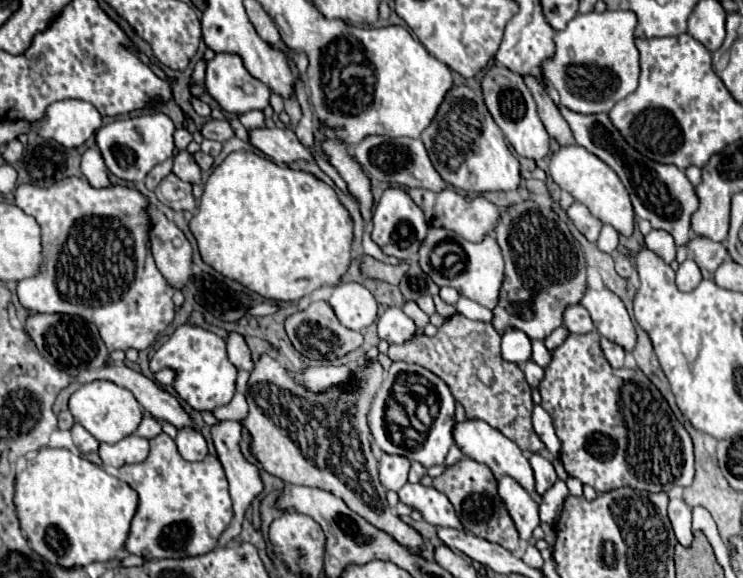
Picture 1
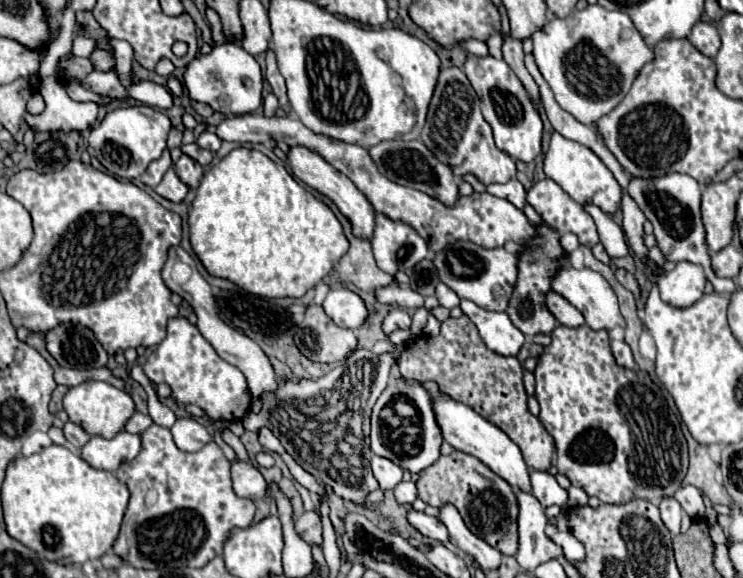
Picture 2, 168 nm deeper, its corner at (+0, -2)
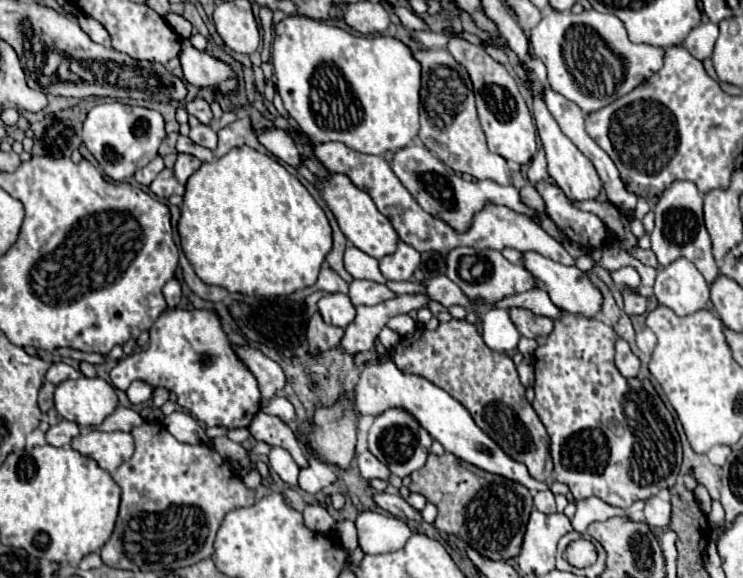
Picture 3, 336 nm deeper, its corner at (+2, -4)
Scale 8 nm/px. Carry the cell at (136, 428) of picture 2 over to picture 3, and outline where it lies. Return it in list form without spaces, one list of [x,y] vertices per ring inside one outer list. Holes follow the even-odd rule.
[[[117,406],[115,412],[111,416],[107,416],[99,426],[89,426],[83,430],[105,430],[105,432],[115,432],[115,430],[123,430],[123,432],[131,432],[131,428],[139,426],[143,422],[143,418],[139,416],[139,412],[135,412],[133,408],[123,408]]]

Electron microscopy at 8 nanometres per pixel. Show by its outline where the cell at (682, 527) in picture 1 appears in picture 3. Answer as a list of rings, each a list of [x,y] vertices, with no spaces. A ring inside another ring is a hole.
[[[662,489],[653,498],[647,498],[645,500],[645,508],[643,508],[643,514],[645,514],[645,522],[653,528],[663,528],[669,524],[671,520],[672,507],[670,502],[669,490]]]

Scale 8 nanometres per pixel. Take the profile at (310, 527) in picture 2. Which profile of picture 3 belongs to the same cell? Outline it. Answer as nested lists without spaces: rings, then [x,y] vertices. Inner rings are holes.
[[[309,504],[303,510],[303,518],[305,518],[305,526],[315,532],[329,532],[335,524],[333,516],[319,504]]]

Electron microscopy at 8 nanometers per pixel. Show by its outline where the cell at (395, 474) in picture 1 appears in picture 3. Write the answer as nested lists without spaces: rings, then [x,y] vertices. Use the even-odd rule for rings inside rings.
[[[363,450],[357,454],[357,464],[359,464],[359,472],[365,480],[373,480],[373,478],[389,480],[389,476],[391,476],[389,468],[383,462],[379,462],[369,450]]]

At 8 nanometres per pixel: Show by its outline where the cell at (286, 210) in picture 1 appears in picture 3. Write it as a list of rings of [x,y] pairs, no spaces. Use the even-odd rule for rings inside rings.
[[[249,146],[233,148],[215,162],[203,162],[187,184],[177,224],[181,248],[195,274],[213,286],[245,296],[285,296],[313,286],[325,256],[331,250],[331,226],[307,188],[275,158]]]

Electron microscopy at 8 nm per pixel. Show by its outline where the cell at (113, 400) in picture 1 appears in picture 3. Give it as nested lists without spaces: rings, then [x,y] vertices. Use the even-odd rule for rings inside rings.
[[[77,378],[57,384],[53,394],[55,410],[79,426],[101,424],[115,408],[117,394],[103,378]]]

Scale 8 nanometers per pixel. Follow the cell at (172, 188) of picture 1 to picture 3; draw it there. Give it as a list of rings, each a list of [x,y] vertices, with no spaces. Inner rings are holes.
[[[167,168],[157,174],[157,178],[151,182],[149,188],[151,188],[151,192],[157,194],[159,198],[169,198],[169,196],[173,196],[173,194],[181,194],[181,196],[183,196],[183,192],[185,192],[185,186],[179,184],[179,182],[175,180],[173,172],[167,170]]]

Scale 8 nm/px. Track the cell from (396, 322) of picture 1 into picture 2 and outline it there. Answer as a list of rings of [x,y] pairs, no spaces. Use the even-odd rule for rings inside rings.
[[[393,308],[383,320],[383,332],[387,336],[395,330],[409,330],[409,328],[411,328],[411,316],[401,308]]]

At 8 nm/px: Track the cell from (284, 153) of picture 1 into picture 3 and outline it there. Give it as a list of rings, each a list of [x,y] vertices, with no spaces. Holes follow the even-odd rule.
[[[331,174],[329,180],[321,178],[321,184],[319,184],[319,190],[321,190],[321,196],[323,200],[327,202],[327,206],[333,210],[337,222],[339,222],[339,228],[341,232],[359,248],[363,250],[365,254],[381,260],[383,256],[389,256],[393,254],[393,250],[397,250],[399,246],[399,236],[397,232],[393,230],[391,222],[387,216],[383,216],[375,202],[369,198],[369,194],[361,188],[357,188],[347,176],[343,174]]]

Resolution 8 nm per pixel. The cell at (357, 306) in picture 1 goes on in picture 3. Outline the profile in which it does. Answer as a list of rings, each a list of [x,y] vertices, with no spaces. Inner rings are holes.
[[[325,294],[317,306],[323,320],[339,328],[345,328],[355,318],[355,306],[347,294]]]

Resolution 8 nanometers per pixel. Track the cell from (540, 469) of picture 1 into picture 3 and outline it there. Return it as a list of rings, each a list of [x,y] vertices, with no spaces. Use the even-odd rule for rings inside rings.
[[[543,490],[535,494],[535,508],[543,514],[555,514],[557,512],[557,504],[555,504],[555,496],[551,490]]]

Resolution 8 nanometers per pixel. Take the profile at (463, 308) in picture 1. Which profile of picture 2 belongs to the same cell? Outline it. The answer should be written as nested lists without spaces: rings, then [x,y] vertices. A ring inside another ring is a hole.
[[[461,300],[461,310],[477,326],[483,342],[489,350],[501,356],[517,356],[525,344],[525,336],[517,330],[505,312],[489,312],[475,302]]]

